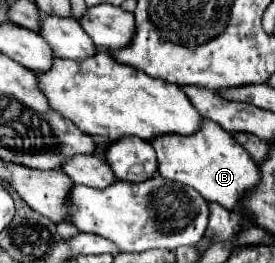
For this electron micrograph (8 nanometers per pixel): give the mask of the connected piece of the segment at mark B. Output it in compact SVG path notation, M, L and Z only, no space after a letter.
M203 120L203 128L193 136L159 136L151 142L159 158L159 172L163 178L195 188L207 202L217 202L229 212L245 214L247 194L259 186L259 168L257 162L249 156L237 140L225 132L219 124Z

